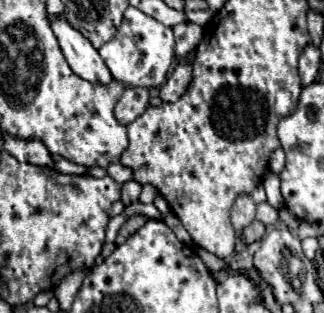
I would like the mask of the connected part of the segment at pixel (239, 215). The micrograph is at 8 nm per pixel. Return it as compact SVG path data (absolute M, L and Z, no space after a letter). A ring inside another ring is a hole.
M238 195L236 203L232 205L232 225L236 231L242 231L254 221L256 213L256 203L250 195Z

